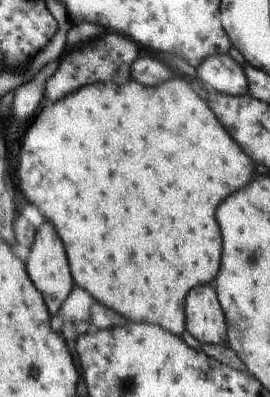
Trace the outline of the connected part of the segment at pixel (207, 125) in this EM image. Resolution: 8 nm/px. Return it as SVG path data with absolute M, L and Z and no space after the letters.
M172 77L172 81L166 81L164 85L158 85L158 87L144 87L138 81L128 81L120 85L120 89L116 83L112 85L96 83L96 85L86 85L84 89L78 89L76 93L64 97L62 101L38 113L36 121L30 125L24 137L20 163L18 163L20 187L24 195L28 197L28 201L32 201L38 209L42 209L42 215L48 221L52 221L52 225L56 225L56 231L64 241L66 255L70 261L70 271L72 271L76 285L86 289L94 299L102 301L106 307L118 311L120 315L126 315L126 319L164 325L164 329L168 329L170 333L178 337L182 335L184 329L187 329L186 313L184 313L186 293L194 285L210 283L220 271L222 233L216 221L216 209L234 191L246 187L246 183L252 179L252 171L254 171L252 159L226 133L226 129L210 111L206 101L202 101L200 95L196 95L195 89L192 89L190 84L176 77Z

